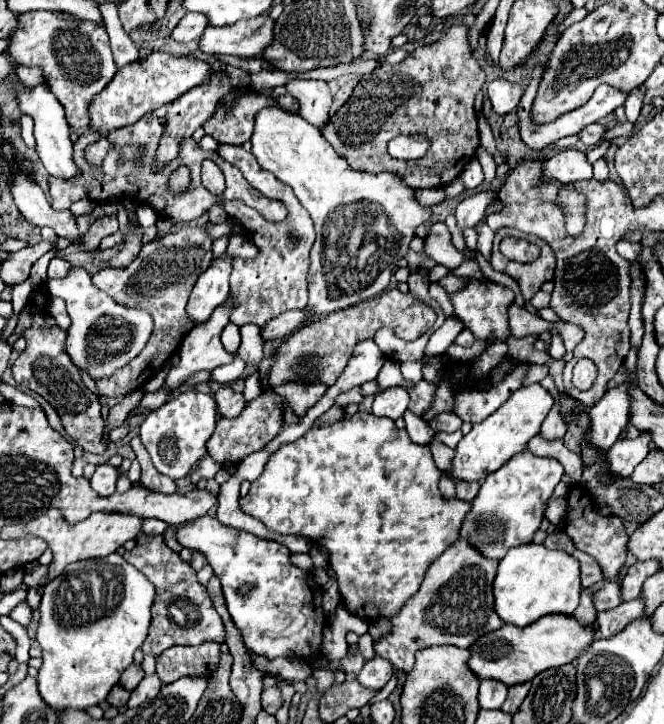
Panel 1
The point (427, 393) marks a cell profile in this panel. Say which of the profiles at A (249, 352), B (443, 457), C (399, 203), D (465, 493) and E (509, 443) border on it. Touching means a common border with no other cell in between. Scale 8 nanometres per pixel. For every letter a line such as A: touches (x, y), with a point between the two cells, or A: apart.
A: apart
B: apart
C: apart
D: apart
E: apart

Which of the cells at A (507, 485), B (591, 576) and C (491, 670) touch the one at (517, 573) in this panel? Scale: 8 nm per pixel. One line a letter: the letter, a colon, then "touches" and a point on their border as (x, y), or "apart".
A: touches (513, 547)
B: touches (579, 569)
C: touches (537, 619)

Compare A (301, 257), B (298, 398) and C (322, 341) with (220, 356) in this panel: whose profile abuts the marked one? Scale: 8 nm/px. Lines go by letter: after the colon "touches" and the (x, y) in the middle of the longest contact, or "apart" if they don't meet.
A: touches (230, 308)
B: apart
C: apart

